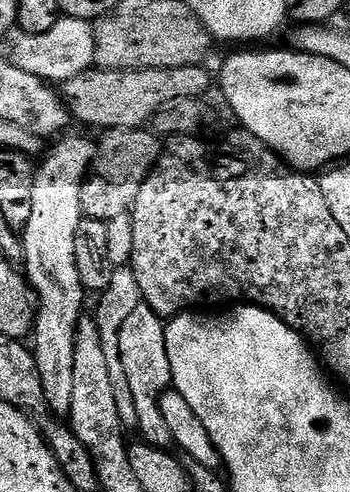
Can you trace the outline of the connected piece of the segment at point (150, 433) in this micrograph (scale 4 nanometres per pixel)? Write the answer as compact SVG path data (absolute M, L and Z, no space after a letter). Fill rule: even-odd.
M141 305L123 320L123 328L119 332L119 356L123 360L123 372L127 372L127 384L131 384L131 396L135 396L135 416L137 417L136 429L141 430L140 437L150 446L165 448L173 441L171 432L167 432L167 423L163 420L161 397L173 384L171 360L167 360L167 340L165 339L166 323L151 307Z

